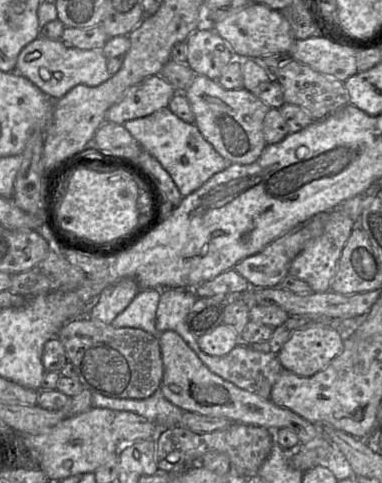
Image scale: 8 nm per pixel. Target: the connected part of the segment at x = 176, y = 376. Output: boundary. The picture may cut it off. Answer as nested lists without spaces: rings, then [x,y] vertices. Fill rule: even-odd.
[[[167,330],[161,333],[158,341],[164,367],[160,390],[171,404],[182,411],[223,417],[233,421],[233,423],[264,427],[271,431],[288,428],[296,433],[300,444],[306,444],[315,438],[323,438],[319,426],[287,408],[275,405],[270,399],[263,399],[212,373],[175,331]]]

